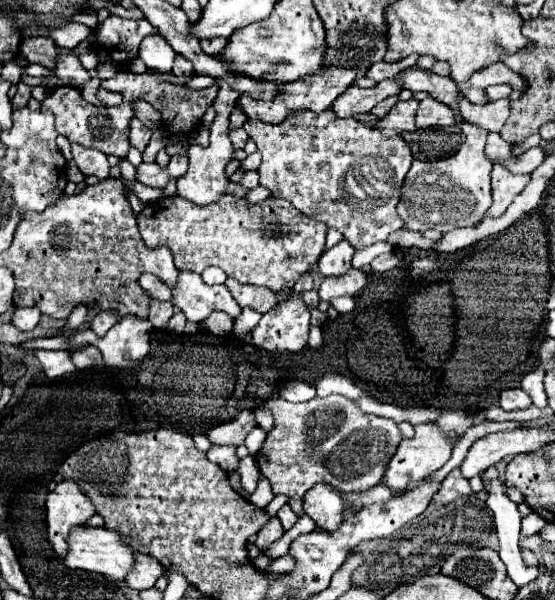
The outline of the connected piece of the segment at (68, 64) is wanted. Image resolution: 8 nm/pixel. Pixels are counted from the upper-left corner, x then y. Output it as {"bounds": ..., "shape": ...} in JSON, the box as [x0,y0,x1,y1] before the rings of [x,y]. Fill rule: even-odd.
{"bounds":[55,47,91,87],"shape":[[[55,47],[57,49],[57,63],[55,63],[55,75],[61,79],[61,83],[71,83],[71,87],[81,87],[91,75],[89,71],[75,59],[71,49]]]}

